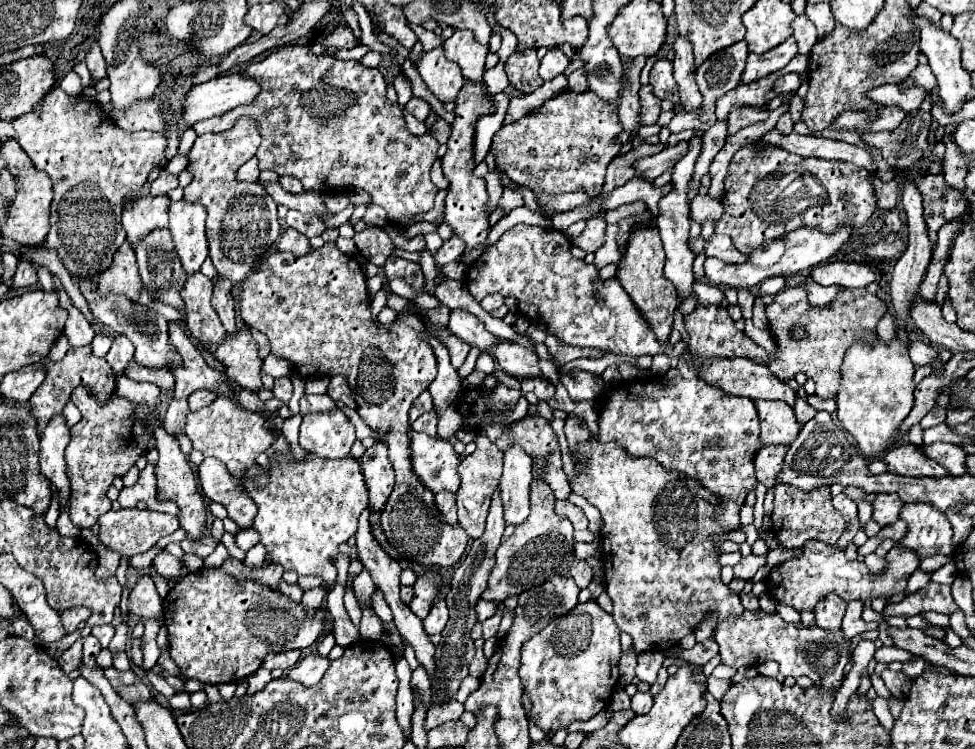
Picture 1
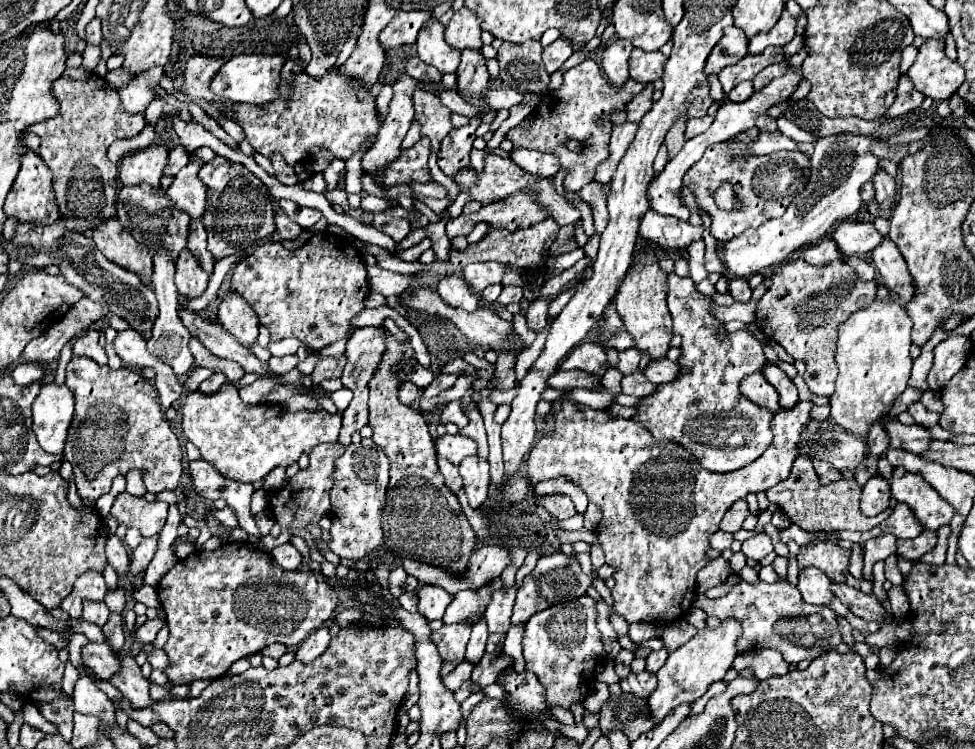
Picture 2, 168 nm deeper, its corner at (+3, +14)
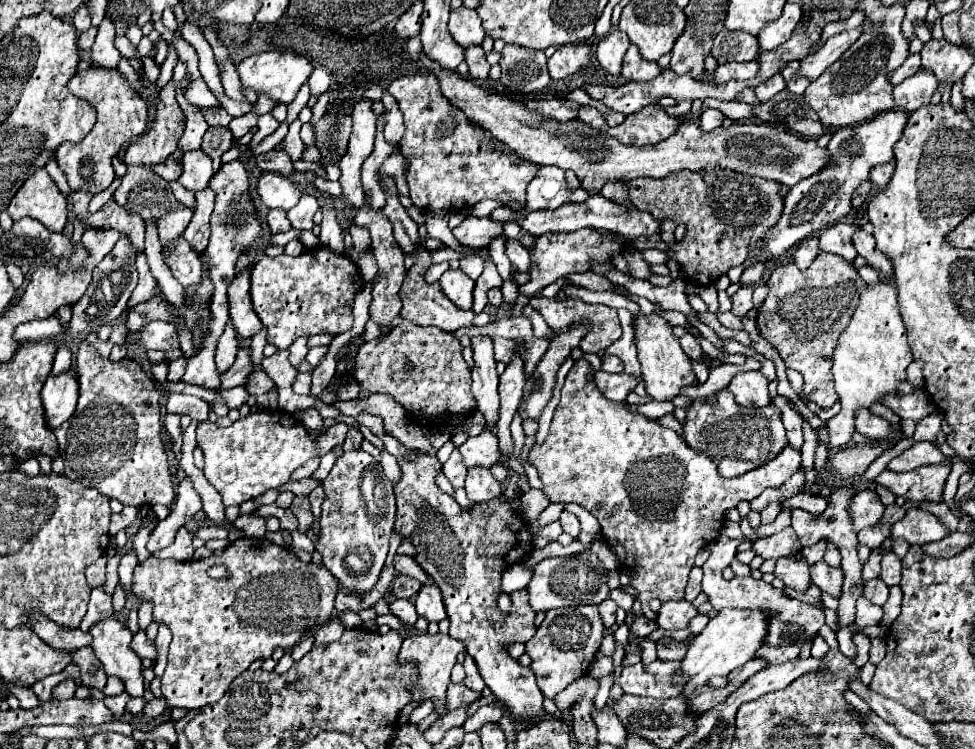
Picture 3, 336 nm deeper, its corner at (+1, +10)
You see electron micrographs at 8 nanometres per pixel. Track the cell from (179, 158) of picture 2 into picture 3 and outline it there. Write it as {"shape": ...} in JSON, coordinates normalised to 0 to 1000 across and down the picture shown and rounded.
{"shape":[[[181,200],[168,219],[158,222],[158,230],[168,240],[183,240],[187,232],[187,200]]]}

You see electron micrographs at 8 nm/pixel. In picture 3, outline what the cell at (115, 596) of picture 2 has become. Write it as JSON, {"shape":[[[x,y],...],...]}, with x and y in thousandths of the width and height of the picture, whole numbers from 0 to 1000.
{"shape":[[[119,740],[115,748],[111,748],[111,758],[109,758],[109,790],[117,793],[119,782],[121,782],[121,753],[123,753],[123,740]]]}

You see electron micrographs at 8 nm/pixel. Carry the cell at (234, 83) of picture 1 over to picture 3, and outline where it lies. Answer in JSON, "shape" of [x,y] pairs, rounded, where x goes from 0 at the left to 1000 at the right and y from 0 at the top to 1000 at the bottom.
{"shape":[[[279,67],[279,69],[261,72],[261,75],[248,80],[242,88],[242,96],[244,96],[250,117],[258,117],[265,128],[271,126],[271,128],[275,128],[275,131],[279,131],[283,136],[291,136],[291,139],[297,139],[302,134],[304,123],[316,107],[320,93],[322,93],[320,85],[312,75],[306,75],[306,72],[297,69],[297,67],[293,67],[293,69]]]}

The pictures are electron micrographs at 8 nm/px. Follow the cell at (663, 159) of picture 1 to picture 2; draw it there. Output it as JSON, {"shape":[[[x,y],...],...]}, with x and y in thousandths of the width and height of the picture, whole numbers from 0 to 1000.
{"shape":[[[720,155],[720,158],[708,158],[706,168],[704,168],[704,184],[712,184],[714,179],[720,179],[722,174],[726,174],[726,168],[730,166],[730,155]]]}

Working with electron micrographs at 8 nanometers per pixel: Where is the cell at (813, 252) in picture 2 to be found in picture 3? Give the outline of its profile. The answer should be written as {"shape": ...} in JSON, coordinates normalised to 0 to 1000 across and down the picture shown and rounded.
{"shape":[[[833,315],[829,320],[825,320],[816,336],[814,336],[814,347],[816,347],[816,355],[821,360],[827,360],[831,355],[831,350],[835,350],[835,344],[841,339],[841,328],[839,328],[839,315]]]}

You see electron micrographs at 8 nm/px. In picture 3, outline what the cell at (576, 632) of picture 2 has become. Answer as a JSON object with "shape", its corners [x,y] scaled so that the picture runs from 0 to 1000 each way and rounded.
{"shape":[[[583,809],[560,817],[558,830],[552,836],[550,846],[539,857],[539,873],[546,879],[546,897],[550,900],[552,919],[560,932],[568,935],[585,911],[603,900],[603,892],[615,865],[619,846],[619,833],[613,820],[613,809]]]}

